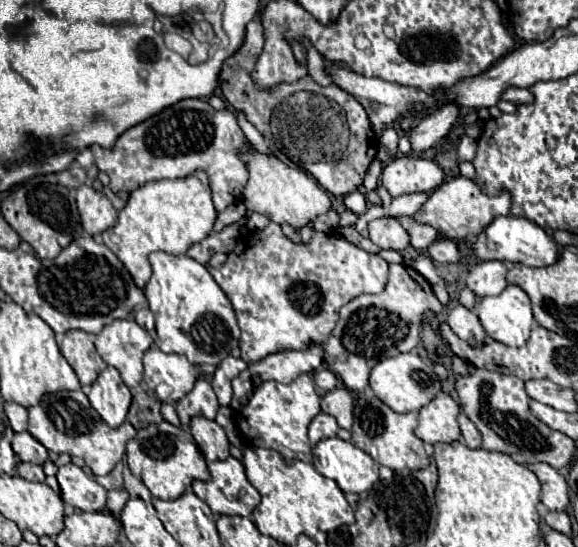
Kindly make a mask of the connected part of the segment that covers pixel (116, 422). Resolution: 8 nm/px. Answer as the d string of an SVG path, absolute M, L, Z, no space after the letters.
M107 367L97 377L97 381L89 387L87 397L109 427L119 427L125 421L131 405L131 391L121 381L115 367Z

